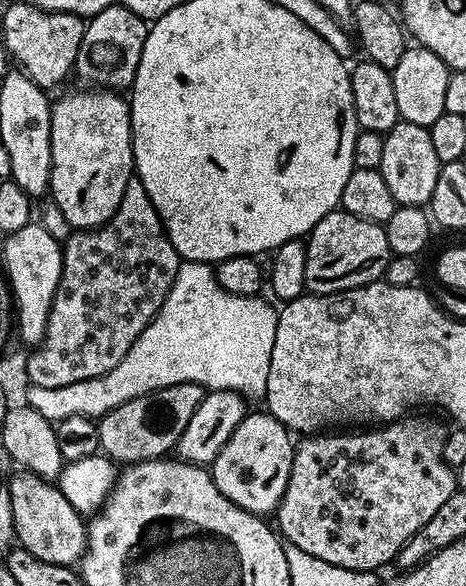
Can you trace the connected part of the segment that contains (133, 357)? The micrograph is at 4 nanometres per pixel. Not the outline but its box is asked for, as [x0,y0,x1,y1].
[27,261,278,424]

